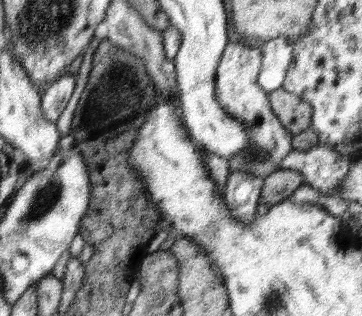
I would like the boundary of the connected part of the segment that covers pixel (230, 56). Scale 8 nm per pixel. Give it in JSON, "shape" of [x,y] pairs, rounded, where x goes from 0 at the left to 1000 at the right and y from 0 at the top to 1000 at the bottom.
{"shape":[[[630,130],[599,209],[594,241],[594,313],[624,361],[666,380],[680,399],[685,449],[680,468],[633,494],[633,544],[682,544],[702,557],[735,563],[771,535],[793,487],[809,478],[809,424],[796,418],[768,370],[751,354],[740,291],[710,263],[721,218],[721,149],[702,152],[669,136]]]}

